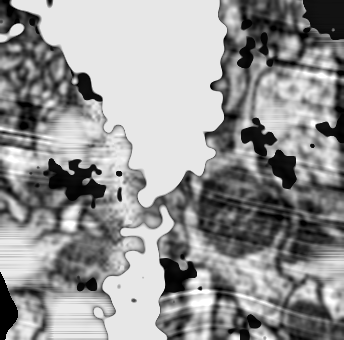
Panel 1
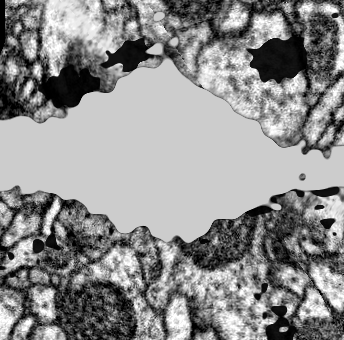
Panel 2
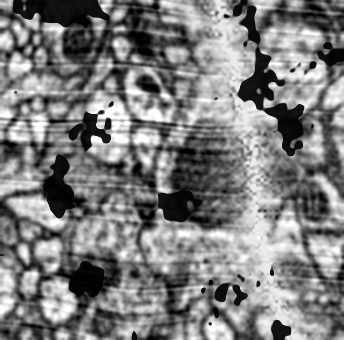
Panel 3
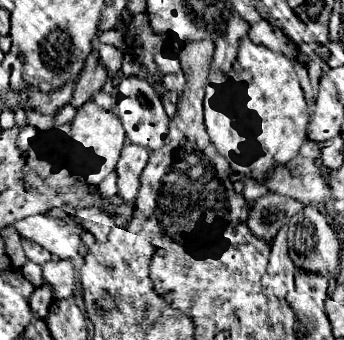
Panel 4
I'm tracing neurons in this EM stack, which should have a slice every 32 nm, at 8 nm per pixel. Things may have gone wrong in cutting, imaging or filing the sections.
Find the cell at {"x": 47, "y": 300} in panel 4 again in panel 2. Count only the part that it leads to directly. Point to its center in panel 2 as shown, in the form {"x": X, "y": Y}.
{"x": 19, "y": 339}

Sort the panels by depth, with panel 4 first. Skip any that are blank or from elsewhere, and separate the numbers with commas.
4, 3, 2, 1

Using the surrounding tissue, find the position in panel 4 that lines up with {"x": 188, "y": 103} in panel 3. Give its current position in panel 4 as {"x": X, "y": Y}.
{"x": 174, "y": 119}

